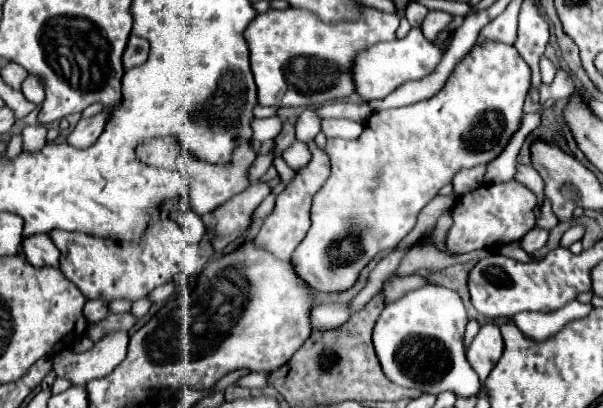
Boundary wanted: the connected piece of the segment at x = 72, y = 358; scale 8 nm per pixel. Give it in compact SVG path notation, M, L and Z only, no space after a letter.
M108 331L92 349L76 355L70 351L54 357L58 377L70 379L74 385L86 385L90 379L108 375L118 363L124 361L128 347L128 331Z

